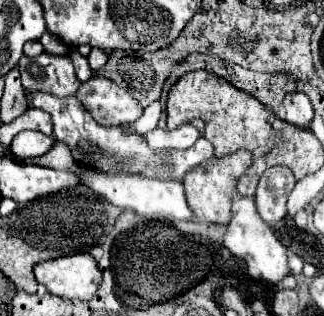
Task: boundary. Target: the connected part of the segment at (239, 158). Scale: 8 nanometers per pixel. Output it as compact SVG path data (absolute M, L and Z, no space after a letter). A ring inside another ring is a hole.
M237 150L235 154L229 154L225 158L213 158L207 160L201 168L195 168L193 172L187 172L183 178L185 194L187 194L187 204L195 218L199 220L209 220L209 222L219 222L219 224L229 224L231 222L231 204L237 194L237 182L239 178L249 170L251 166L251 152L249 150Z

